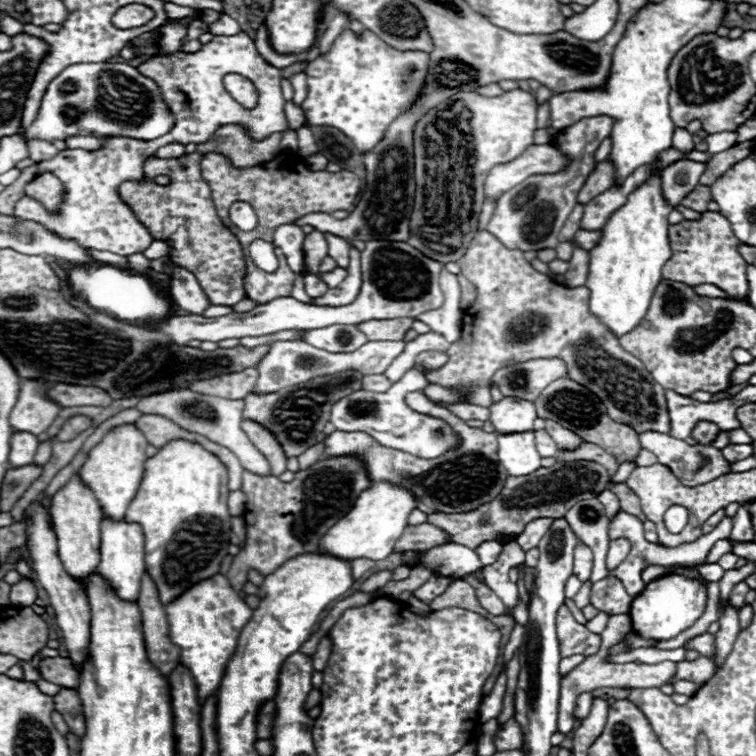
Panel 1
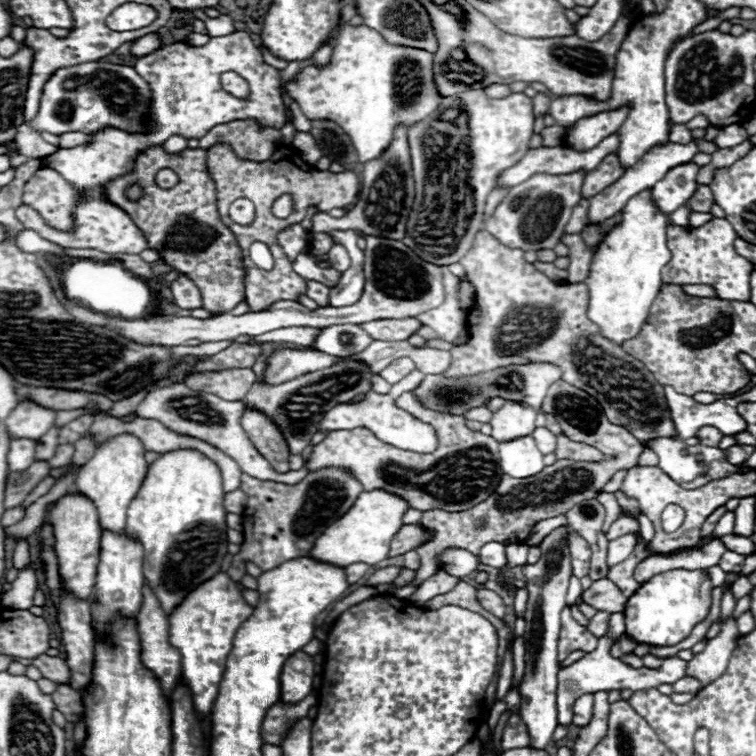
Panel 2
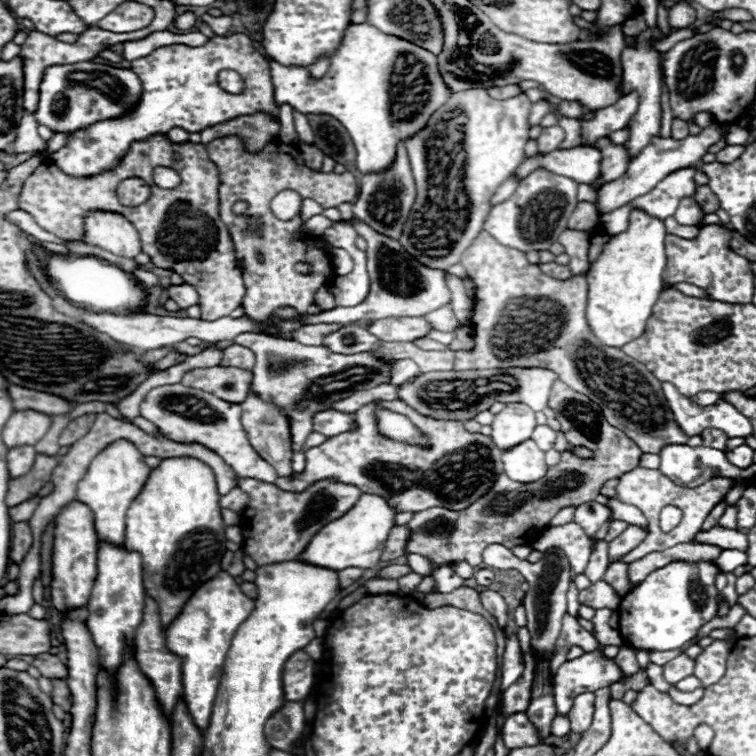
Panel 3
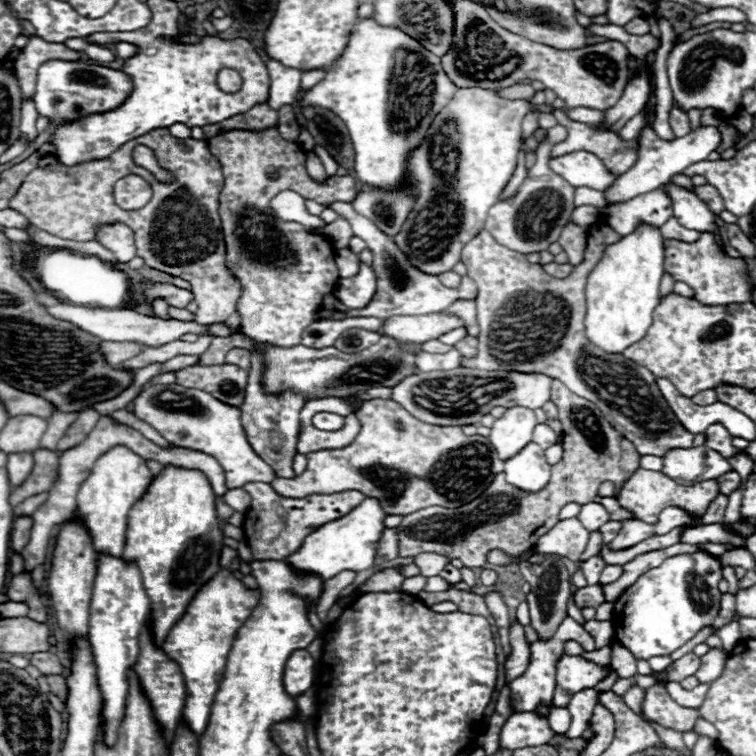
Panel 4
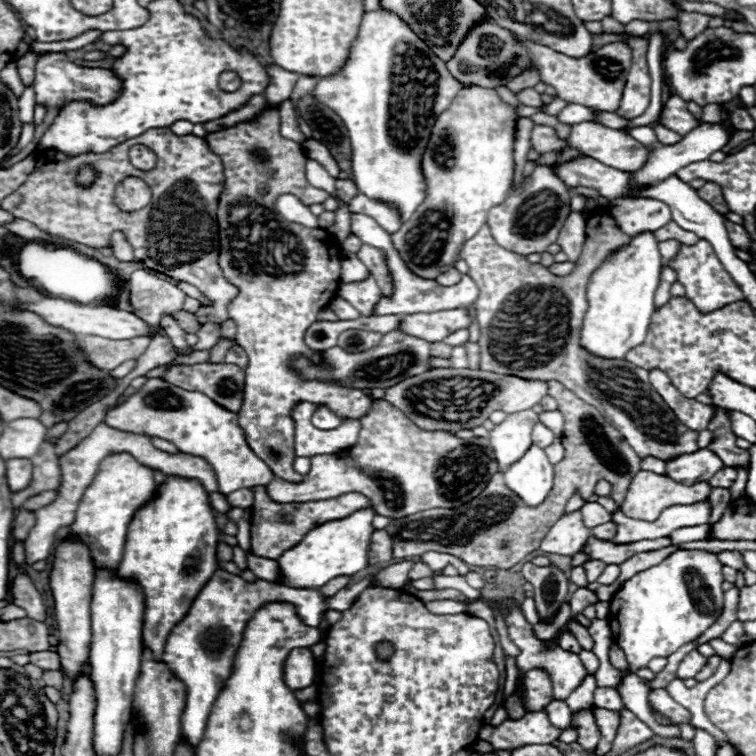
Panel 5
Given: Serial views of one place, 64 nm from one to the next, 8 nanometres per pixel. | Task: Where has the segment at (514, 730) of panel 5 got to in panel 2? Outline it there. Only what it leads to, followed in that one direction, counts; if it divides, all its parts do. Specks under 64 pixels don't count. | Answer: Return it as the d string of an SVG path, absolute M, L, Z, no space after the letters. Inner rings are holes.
M512 714L506 722L506 728L504 728L504 734L502 734L502 746L504 746L504 750L530 746L528 728L526 728L526 724L522 722L522 718L518 714Z

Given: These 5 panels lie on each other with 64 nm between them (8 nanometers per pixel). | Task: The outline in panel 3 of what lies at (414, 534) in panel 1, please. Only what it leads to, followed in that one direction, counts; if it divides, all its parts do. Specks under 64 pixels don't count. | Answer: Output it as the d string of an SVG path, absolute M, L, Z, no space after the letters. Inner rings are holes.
M394 526L390 530L390 534L388 534L388 540L386 540L386 546L384 546L384 554L382 554L382 562L402 556L406 542L408 542L408 528L406 526Z

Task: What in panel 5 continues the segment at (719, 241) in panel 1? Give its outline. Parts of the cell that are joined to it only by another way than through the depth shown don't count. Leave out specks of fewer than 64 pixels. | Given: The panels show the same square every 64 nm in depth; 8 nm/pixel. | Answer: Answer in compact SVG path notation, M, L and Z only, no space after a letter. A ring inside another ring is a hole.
M698 240L694 246L684 246L682 244L680 250L678 250L678 254L676 254L676 258L668 266L676 270L678 282L686 288L686 298L700 312L712 312L712 310L724 308L730 302L744 300L740 286L736 286L736 282L732 282L732 278L728 276L728 272L722 268L720 260L716 258L712 246L708 242L704 242L704 240Z

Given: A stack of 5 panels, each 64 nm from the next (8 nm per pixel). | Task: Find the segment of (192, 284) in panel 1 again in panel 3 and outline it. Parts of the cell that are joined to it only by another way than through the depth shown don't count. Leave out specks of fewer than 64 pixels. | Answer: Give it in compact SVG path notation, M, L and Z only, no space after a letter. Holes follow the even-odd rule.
M182 284L182 286L170 286L168 288L168 296L180 306L180 308L188 308L198 304L198 294L190 284Z

